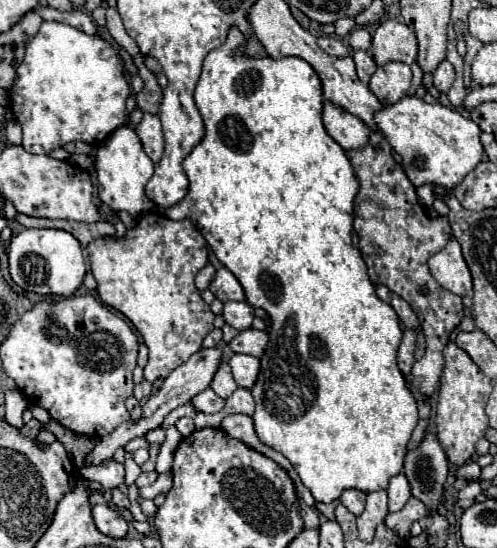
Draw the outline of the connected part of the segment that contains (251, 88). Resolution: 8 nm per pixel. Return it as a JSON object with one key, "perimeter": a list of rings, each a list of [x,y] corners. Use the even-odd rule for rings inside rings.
{"perimeter":[[[232,28],[228,34],[228,40],[218,50],[212,50],[206,56],[200,80],[194,90],[194,102],[204,118],[206,134],[204,134],[204,140],[182,162],[184,172],[190,180],[186,198],[162,212],[172,220],[184,220],[184,218],[192,220],[200,228],[204,240],[208,242],[208,246],[212,248],[216,258],[242,284],[246,302],[252,308],[262,308],[268,314],[270,340],[260,358],[260,374],[252,388],[254,402],[256,402],[256,412],[252,416],[256,434],[266,446],[282,452],[292,462],[302,484],[312,492],[316,502],[332,502],[332,500],[340,498],[342,490],[348,490],[348,488],[362,490],[366,494],[384,490],[388,486],[388,480],[402,472],[406,444],[412,436],[412,430],[418,424],[418,408],[416,408],[416,400],[414,400],[410,388],[406,386],[404,374],[398,370],[398,364],[396,364],[396,350],[402,340],[402,328],[400,328],[398,316],[390,304],[382,302],[376,296],[374,284],[368,278],[362,254],[360,254],[360,250],[354,248],[354,242],[352,242],[354,196],[356,196],[360,184],[358,184],[354,166],[348,160],[344,148],[340,144],[336,144],[324,130],[324,124],[322,124],[324,98],[322,98],[320,78],[308,62],[304,62],[302,58],[296,58],[296,56],[280,58],[280,60],[272,60],[270,56],[266,56],[266,58],[244,56],[242,54],[242,34],[236,28]],[[190,200],[196,202],[200,214],[192,214],[188,210]]]}

